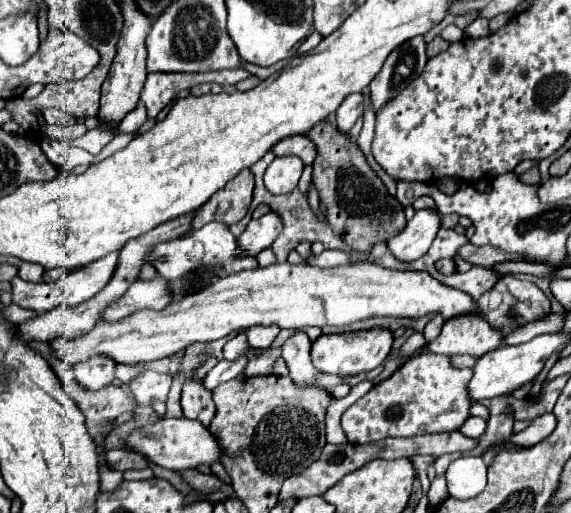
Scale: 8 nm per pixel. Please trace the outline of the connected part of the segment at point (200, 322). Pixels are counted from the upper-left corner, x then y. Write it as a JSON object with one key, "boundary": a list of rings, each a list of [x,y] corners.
{"boundary":[[[285,262],[219,278],[201,292],[173,300],[165,310],[143,310],[123,322],[103,320],[83,338],[57,338],[51,344],[55,354],[69,366],[95,354],[107,354],[119,364],[141,364],[175,354],[193,342],[211,342],[257,324],[277,324],[279,328],[323,328],[347,326],[375,316],[421,318],[429,312],[441,314],[445,320],[463,314],[479,314],[469,294],[441,284],[427,272],[387,270],[379,264],[317,268]]]}

